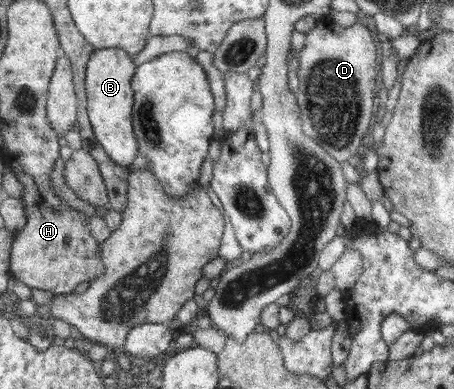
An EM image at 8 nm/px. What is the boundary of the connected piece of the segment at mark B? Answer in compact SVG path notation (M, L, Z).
M114 47L96 49L90 55L85 72L86 111L91 128L107 156L115 164L127 169L132 166L139 154L132 125L134 94L131 82L136 67L125 50Z

